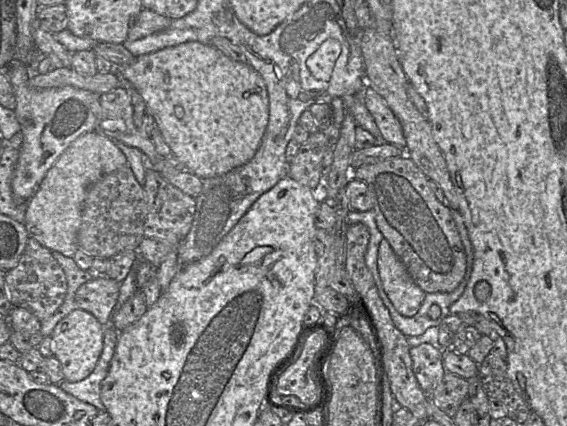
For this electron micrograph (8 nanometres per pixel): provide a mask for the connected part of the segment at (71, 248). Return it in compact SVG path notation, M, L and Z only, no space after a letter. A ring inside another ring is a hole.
M95 131L80 135L58 157L27 202L24 225L29 236L51 251L73 257L79 249L78 231L89 187L103 175L127 164L125 155L112 139Z

